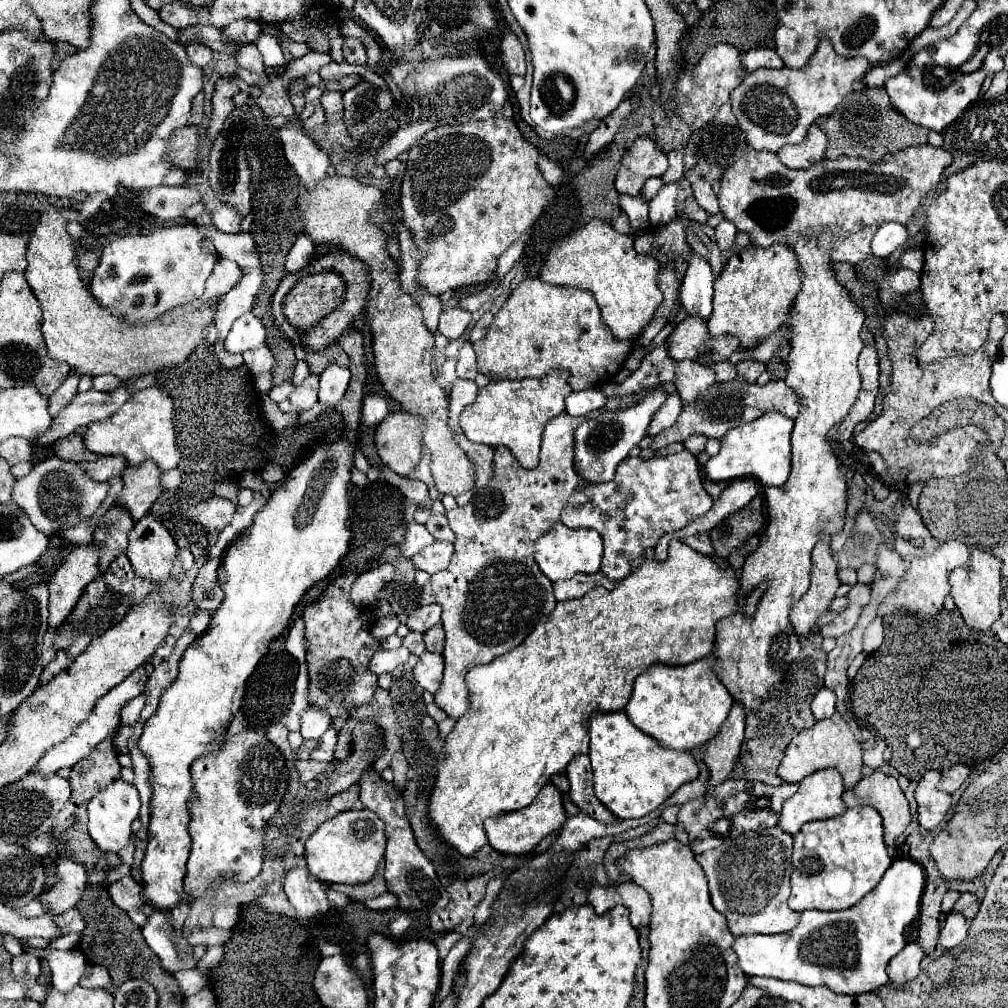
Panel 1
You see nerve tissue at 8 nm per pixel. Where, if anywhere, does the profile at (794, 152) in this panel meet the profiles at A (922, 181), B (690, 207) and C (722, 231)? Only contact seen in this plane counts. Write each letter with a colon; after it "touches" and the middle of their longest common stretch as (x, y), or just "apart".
A: touches (796, 168)
B: apart
C: apart

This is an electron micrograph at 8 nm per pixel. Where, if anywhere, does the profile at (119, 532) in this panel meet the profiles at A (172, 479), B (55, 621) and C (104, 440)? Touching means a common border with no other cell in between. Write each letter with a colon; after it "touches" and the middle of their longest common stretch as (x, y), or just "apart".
A: apart
B: touches (98, 556)
C: apart

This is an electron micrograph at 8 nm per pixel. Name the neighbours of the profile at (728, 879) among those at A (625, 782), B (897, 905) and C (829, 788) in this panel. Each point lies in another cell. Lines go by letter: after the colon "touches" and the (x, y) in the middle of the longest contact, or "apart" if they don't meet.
A: apart
B: touches (772, 934)
C: touches (784, 831)

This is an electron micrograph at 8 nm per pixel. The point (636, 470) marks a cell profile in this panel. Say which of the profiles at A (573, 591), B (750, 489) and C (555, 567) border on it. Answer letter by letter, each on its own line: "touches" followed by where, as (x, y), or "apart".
A: touches (607, 577)
B: touches (685, 525)
C: touches (593, 530)

